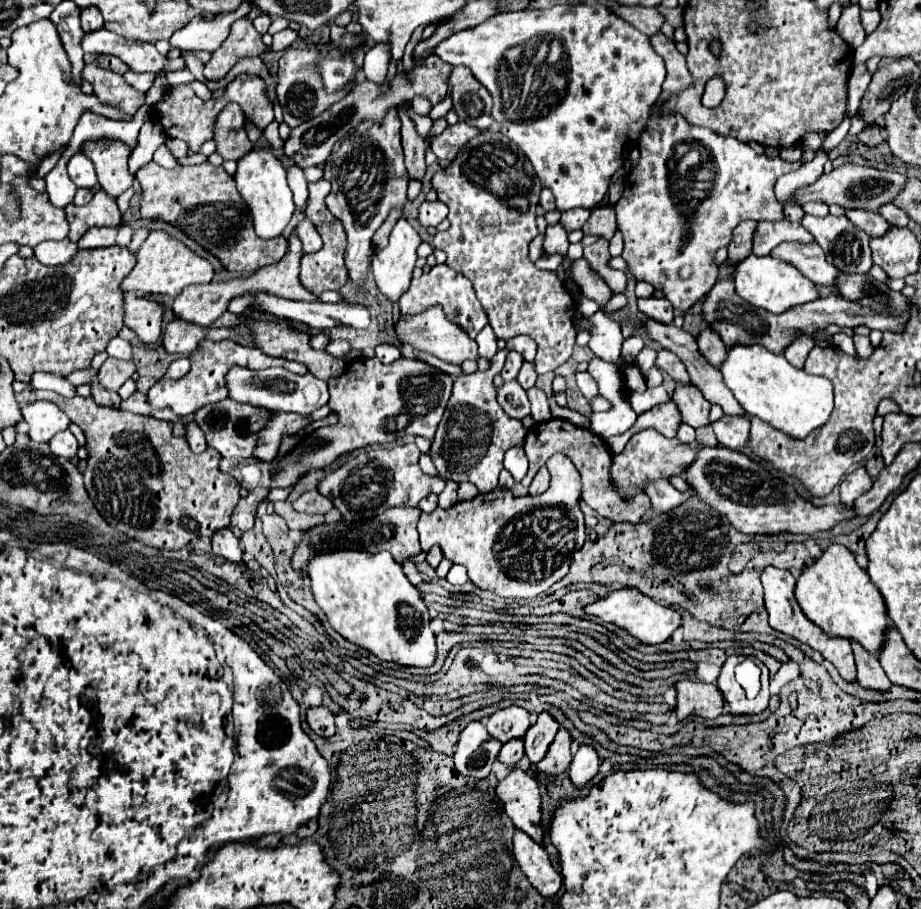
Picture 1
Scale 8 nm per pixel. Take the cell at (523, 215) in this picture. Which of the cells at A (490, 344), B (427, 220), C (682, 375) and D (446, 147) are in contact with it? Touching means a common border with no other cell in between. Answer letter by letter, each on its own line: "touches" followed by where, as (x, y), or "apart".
A: touches (492, 330)
B: touches (446, 206)
C: apart
D: touches (464, 144)

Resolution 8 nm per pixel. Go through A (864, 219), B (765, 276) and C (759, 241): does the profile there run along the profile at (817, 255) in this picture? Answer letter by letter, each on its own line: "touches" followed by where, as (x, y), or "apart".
A: apart
B: touches (794, 267)
C: touches (790, 240)

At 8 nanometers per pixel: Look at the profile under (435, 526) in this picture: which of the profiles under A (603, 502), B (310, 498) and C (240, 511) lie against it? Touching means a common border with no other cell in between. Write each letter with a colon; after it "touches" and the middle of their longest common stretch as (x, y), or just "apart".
A: touches (574, 467)
B: apart
C: apart

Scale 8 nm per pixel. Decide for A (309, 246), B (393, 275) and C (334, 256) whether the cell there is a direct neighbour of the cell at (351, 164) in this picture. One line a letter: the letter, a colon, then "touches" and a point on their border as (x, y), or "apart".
A: apart
B: touches (369, 263)
C: touches (347, 240)

